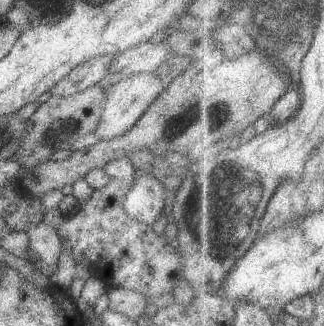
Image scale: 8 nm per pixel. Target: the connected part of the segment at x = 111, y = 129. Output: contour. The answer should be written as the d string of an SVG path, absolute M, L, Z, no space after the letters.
M156 72L154 74L130 76L122 82L109 84L100 124L94 134L98 139L104 140L120 136L129 131L138 122L144 111L148 110L148 107L158 98L164 87L161 77Z

